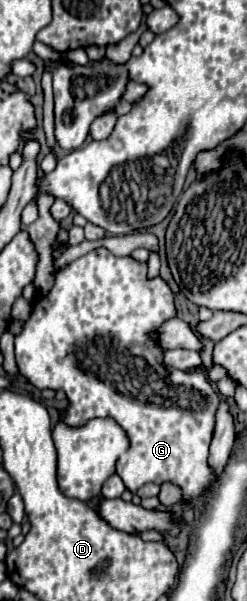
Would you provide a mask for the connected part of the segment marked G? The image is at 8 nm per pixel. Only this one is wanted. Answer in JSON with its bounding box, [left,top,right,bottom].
[16,248,220,504]

